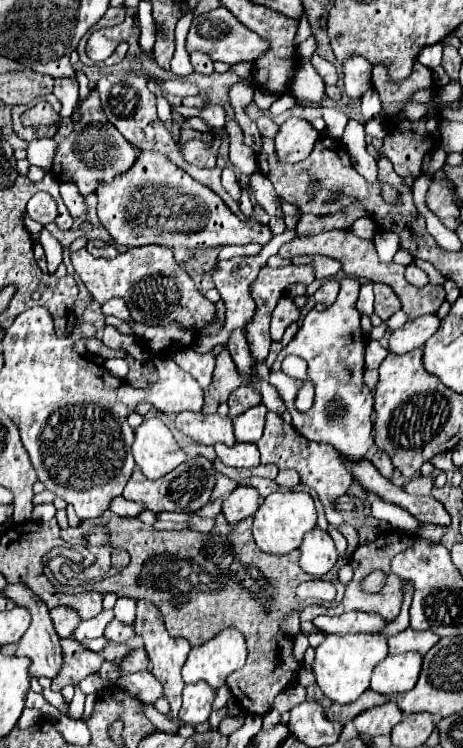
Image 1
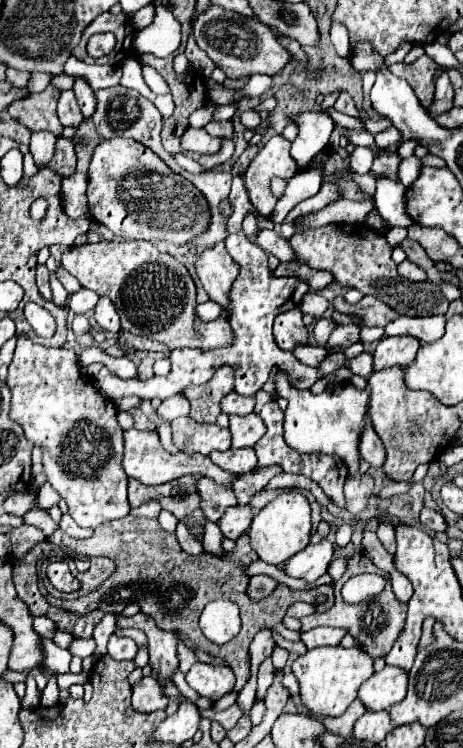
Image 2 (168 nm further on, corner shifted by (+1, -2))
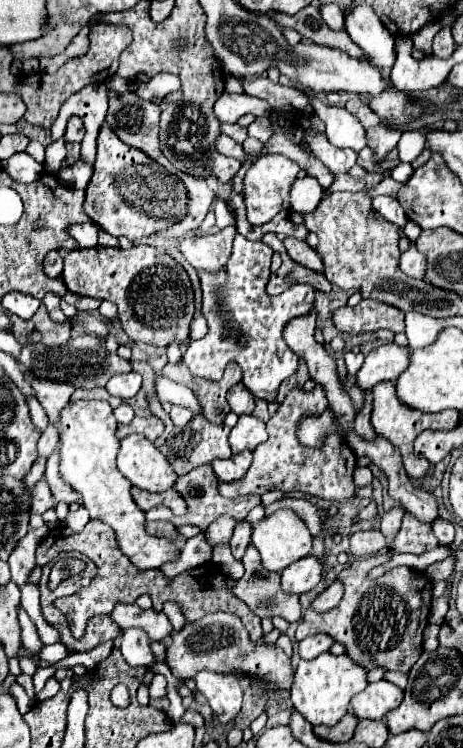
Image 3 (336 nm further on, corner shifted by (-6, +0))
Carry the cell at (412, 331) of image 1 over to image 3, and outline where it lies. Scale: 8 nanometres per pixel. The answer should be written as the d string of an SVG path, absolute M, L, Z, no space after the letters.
M397 343L379 345L365 357L365 363L357 371L357 387L371 391L381 381L395 381L407 365L409 347L399 347Z

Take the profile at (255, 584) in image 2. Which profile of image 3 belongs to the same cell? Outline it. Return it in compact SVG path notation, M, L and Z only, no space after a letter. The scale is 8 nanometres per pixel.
M249 545L245 557L245 575L233 585L235 597L239 597L257 617L283 617L289 623L301 619L301 605L297 595L287 595L281 589L279 573L269 573L261 567L259 553Z

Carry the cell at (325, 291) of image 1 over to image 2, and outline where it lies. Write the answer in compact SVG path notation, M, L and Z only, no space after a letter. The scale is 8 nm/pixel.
M340 295L334 299L332 305L340 313L356 313L362 319L362 325L368 325L368 327L374 327L374 325L384 327L386 323L398 319L398 313L392 307L388 307L386 303L382 303L372 295L366 295L358 305L348 305L346 299Z

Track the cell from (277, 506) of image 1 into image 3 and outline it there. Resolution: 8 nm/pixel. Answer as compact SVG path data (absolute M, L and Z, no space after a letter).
M279 509L273 515L265 517L263 521L253 525L253 535L251 535L251 545L259 551L261 555L261 565L267 571L283 571L287 565L307 557L311 553L311 533L307 529L307 525L289 509Z

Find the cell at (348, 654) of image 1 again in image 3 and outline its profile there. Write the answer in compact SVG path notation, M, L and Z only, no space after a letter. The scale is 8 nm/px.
M329 651L321 653L311 661L299 661L295 671L295 681L291 687L293 707L311 723L333 727L347 711L351 697L367 687L367 673L363 667L355 665L345 653L331 655Z

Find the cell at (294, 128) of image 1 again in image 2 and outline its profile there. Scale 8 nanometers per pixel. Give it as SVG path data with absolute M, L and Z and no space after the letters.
M274 135L260 153L252 159L248 171L246 171L246 189L252 205L262 215L272 215L276 197L270 191L270 179L272 177L294 177L298 167L294 157L290 155L292 141L284 139L282 135Z

